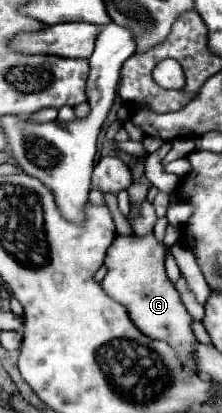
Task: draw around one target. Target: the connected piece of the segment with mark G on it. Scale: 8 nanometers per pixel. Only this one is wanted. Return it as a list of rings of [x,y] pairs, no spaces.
[[[148,233],[144,237],[118,235],[104,259],[104,263],[108,265],[108,273],[102,279],[102,287],[112,299],[128,307],[128,315],[136,323],[136,327],[140,327],[140,331],[152,335],[152,339],[168,341],[176,349],[178,357],[192,371],[196,371],[196,363],[192,359],[192,339],[194,339],[194,333],[190,329],[192,315],[186,311],[178,291],[166,277],[164,253],[166,247],[154,237],[154,233]]]

